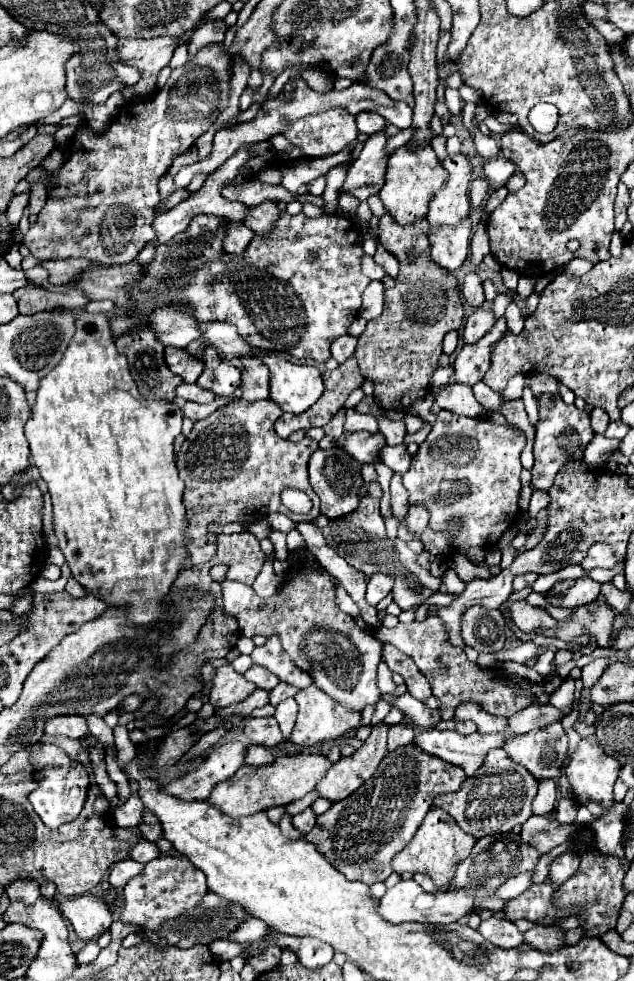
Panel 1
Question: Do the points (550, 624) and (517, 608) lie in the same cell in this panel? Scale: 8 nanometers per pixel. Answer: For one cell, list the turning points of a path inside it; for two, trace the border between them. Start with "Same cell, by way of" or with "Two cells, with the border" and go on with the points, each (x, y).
Same cell, by way of (528, 614)

